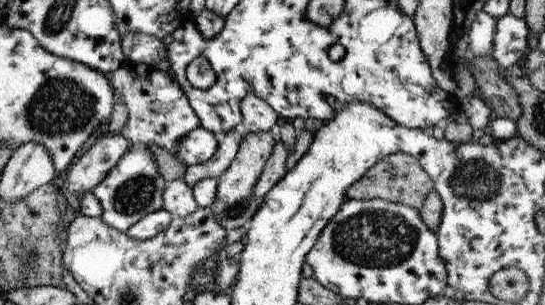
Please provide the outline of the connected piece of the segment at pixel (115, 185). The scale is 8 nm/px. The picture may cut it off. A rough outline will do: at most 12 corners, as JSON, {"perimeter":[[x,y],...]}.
{"perimeter":[[131,144],[92,190],[101,219],[127,232],[163,209],[167,180]]}

